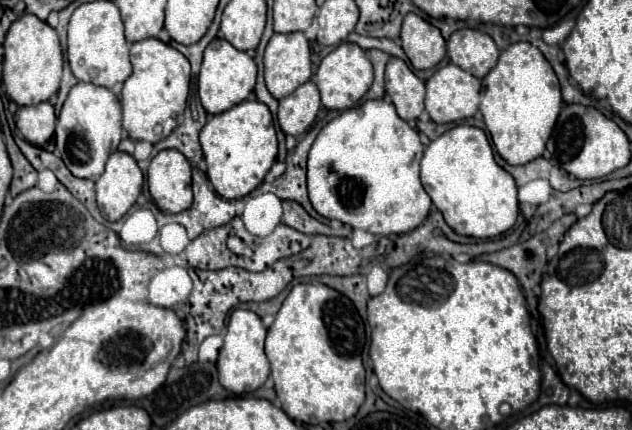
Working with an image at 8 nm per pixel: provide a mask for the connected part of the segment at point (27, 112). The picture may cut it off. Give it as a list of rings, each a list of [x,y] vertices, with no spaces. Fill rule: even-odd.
[[[48,101],[22,107],[16,113],[16,127],[20,129],[24,139],[28,143],[34,143],[36,147],[42,147],[54,135],[54,123],[56,123],[54,107]]]

